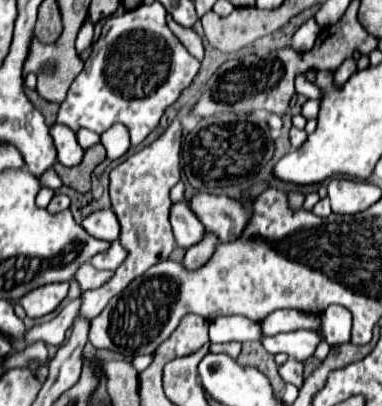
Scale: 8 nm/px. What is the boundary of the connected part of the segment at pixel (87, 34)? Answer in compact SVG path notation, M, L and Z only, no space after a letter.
M85 21L79 35L77 35L77 53L81 53L85 47L89 47L93 41L93 23Z

